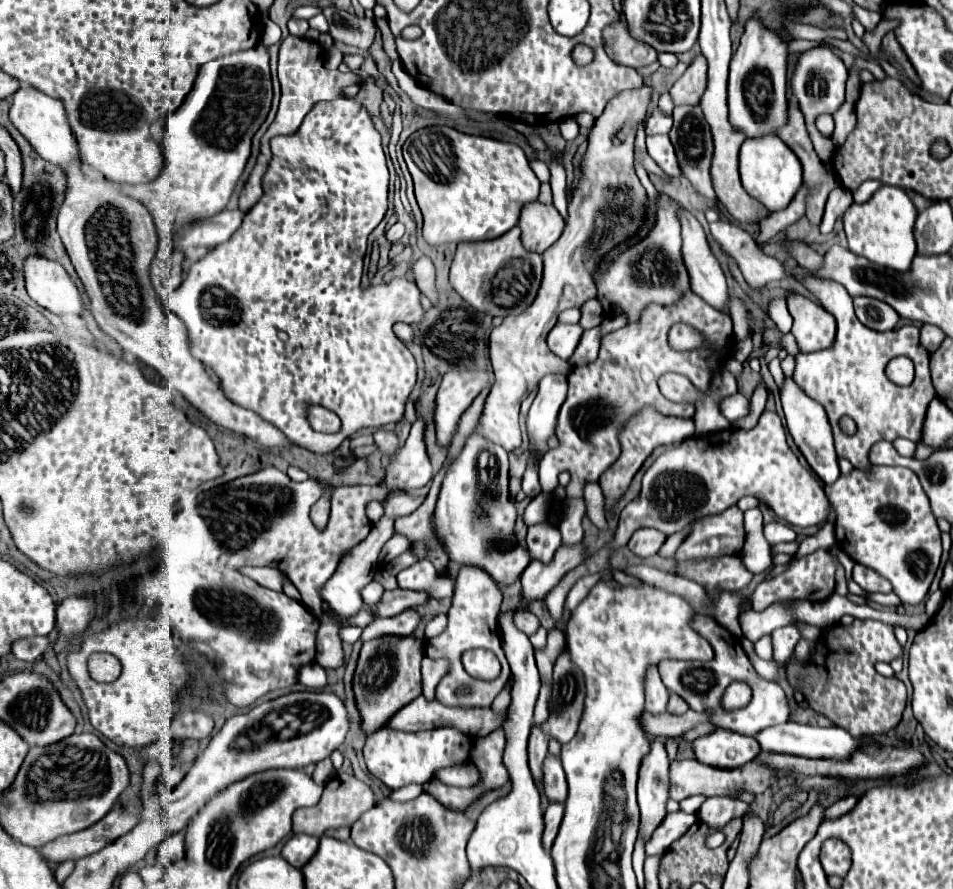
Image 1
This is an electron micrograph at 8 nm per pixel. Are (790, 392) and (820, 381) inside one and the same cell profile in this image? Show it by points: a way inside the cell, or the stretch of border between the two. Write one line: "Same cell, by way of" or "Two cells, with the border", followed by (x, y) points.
Two cells, with the border (793, 377), (795, 382), (798, 382), (798, 385), (811, 398), (820, 402), (823, 408), (825, 408), (829, 424), (832, 428), (834, 447), (838, 459)

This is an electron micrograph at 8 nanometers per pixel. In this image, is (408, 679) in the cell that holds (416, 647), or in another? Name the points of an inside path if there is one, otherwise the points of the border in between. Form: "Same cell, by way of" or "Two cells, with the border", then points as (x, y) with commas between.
Same cell, by way of (412, 670)

